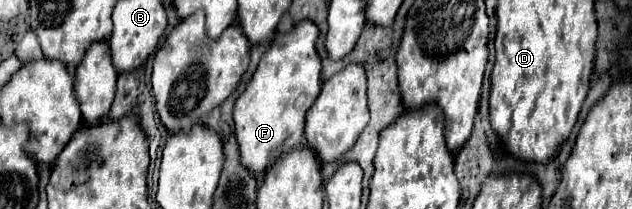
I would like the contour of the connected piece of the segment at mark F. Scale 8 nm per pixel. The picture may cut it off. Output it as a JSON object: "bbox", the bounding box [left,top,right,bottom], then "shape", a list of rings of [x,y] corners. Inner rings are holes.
{"bbox":[233,21,321,173],"shape":[[[299,21],[289,33],[279,33],[263,59],[259,61],[259,67],[249,81],[245,93],[237,99],[235,109],[233,109],[233,119],[235,119],[235,135],[237,135],[237,145],[241,151],[241,161],[251,173],[263,173],[269,165],[273,165],[281,153],[287,153],[295,147],[301,145],[303,139],[303,127],[305,127],[305,113],[313,105],[315,97],[321,91],[321,59],[317,53],[317,43],[319,39],[319,27],[311,25],[311,21]]]}

